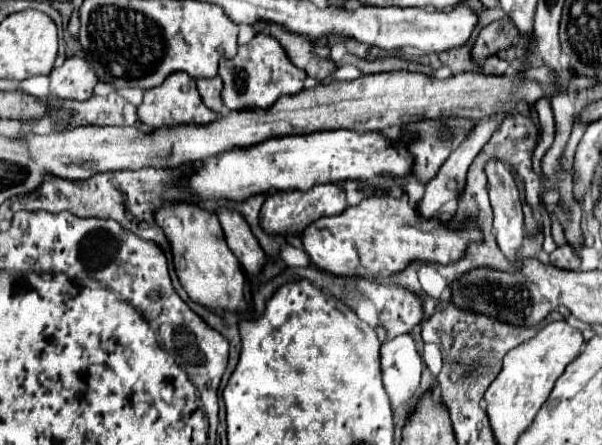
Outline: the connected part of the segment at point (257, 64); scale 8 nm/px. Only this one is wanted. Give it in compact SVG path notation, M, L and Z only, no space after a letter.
M257 34L249 44L239 46L235 58L221 62L219 76L223 78L223 104L229 110L247 110L247 108L269 108L281 96L293 96L303 90L303 80L307 78L305 70L297 68L281 48L281 44L267 34Z

